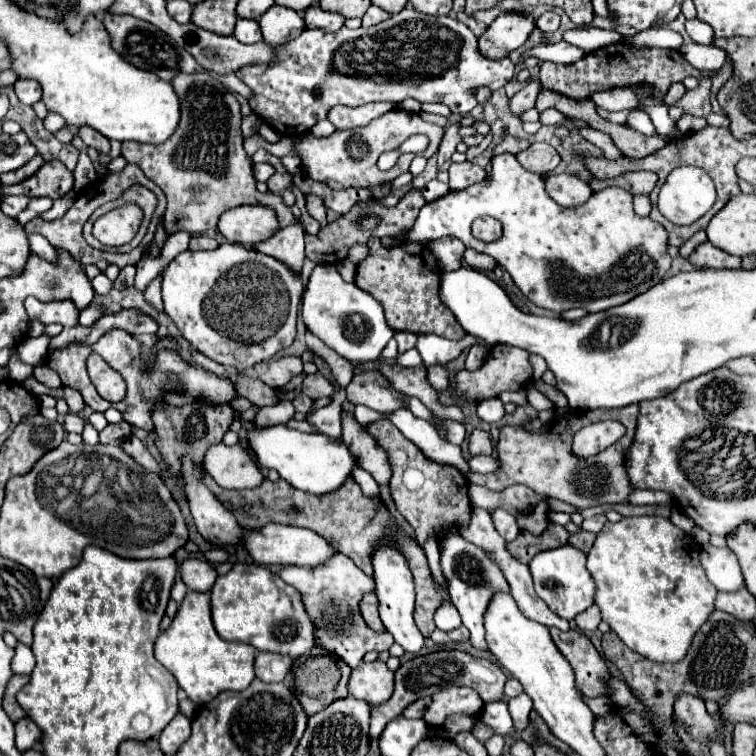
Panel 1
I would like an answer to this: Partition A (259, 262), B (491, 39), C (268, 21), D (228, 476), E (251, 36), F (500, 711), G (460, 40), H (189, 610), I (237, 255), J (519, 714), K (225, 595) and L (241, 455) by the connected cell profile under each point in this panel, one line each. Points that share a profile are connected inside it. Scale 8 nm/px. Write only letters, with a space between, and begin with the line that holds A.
A I
B
C
D L
E
F
G
H
J
K

